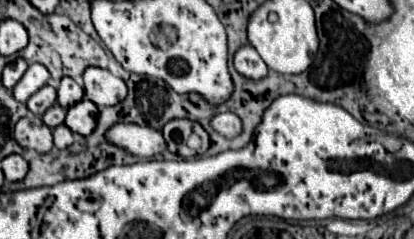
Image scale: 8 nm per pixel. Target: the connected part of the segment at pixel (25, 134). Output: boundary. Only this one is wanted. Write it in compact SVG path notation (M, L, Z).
M28 115L22 117L16 123L16 141L24 149L34 149L38 153L48 153L54 143L52 143L52 129L42 123L40 117Z

